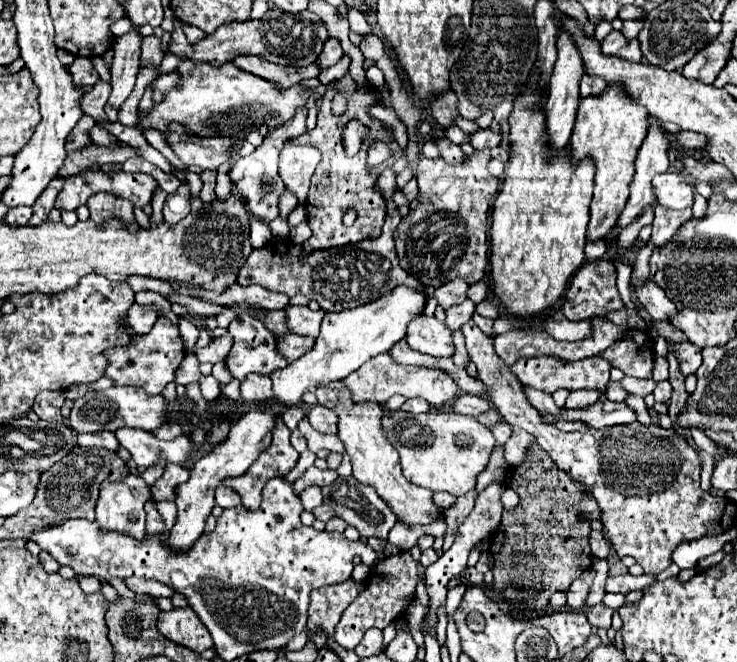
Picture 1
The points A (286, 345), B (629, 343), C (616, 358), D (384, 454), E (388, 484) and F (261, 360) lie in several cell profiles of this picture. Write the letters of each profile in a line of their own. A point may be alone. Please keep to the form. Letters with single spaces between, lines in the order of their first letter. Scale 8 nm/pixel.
A
B C
D E
F

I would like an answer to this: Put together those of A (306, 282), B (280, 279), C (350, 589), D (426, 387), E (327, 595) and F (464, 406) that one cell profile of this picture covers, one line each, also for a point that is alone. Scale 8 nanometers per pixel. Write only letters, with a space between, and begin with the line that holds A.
A B
C E
D
F

